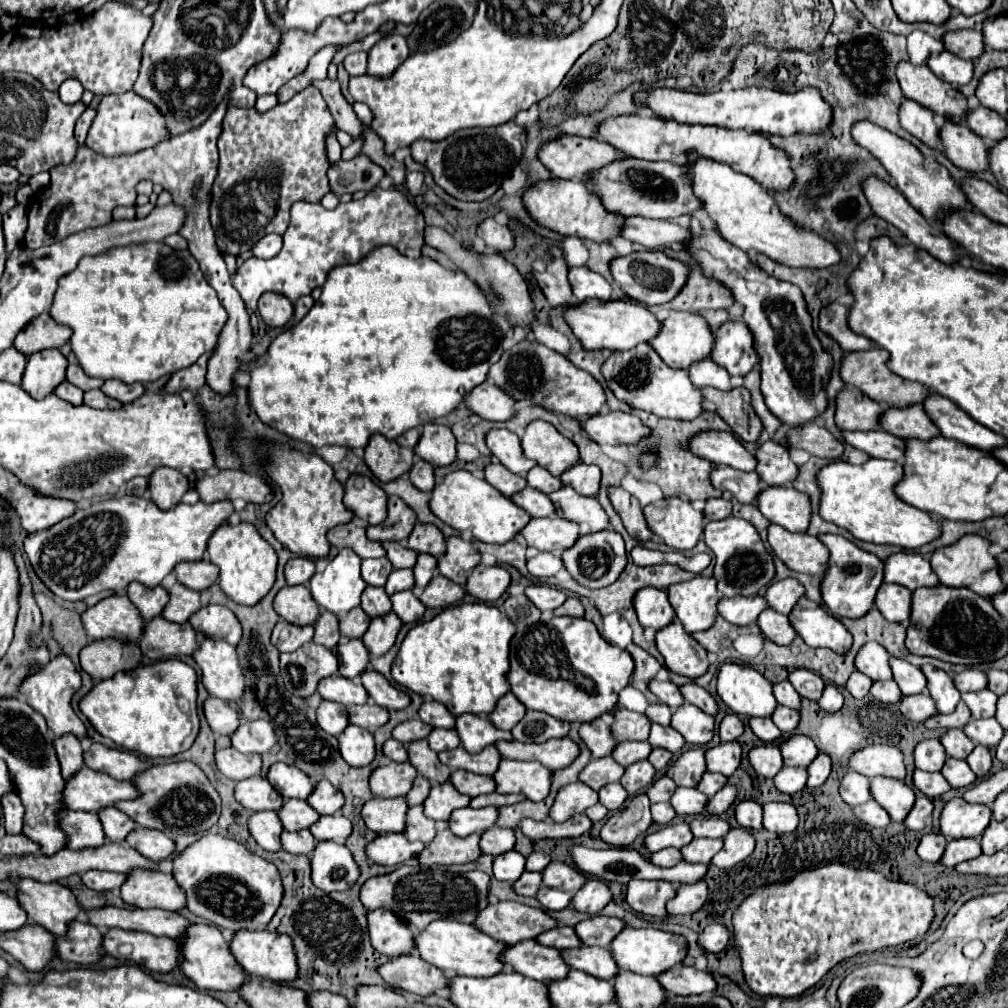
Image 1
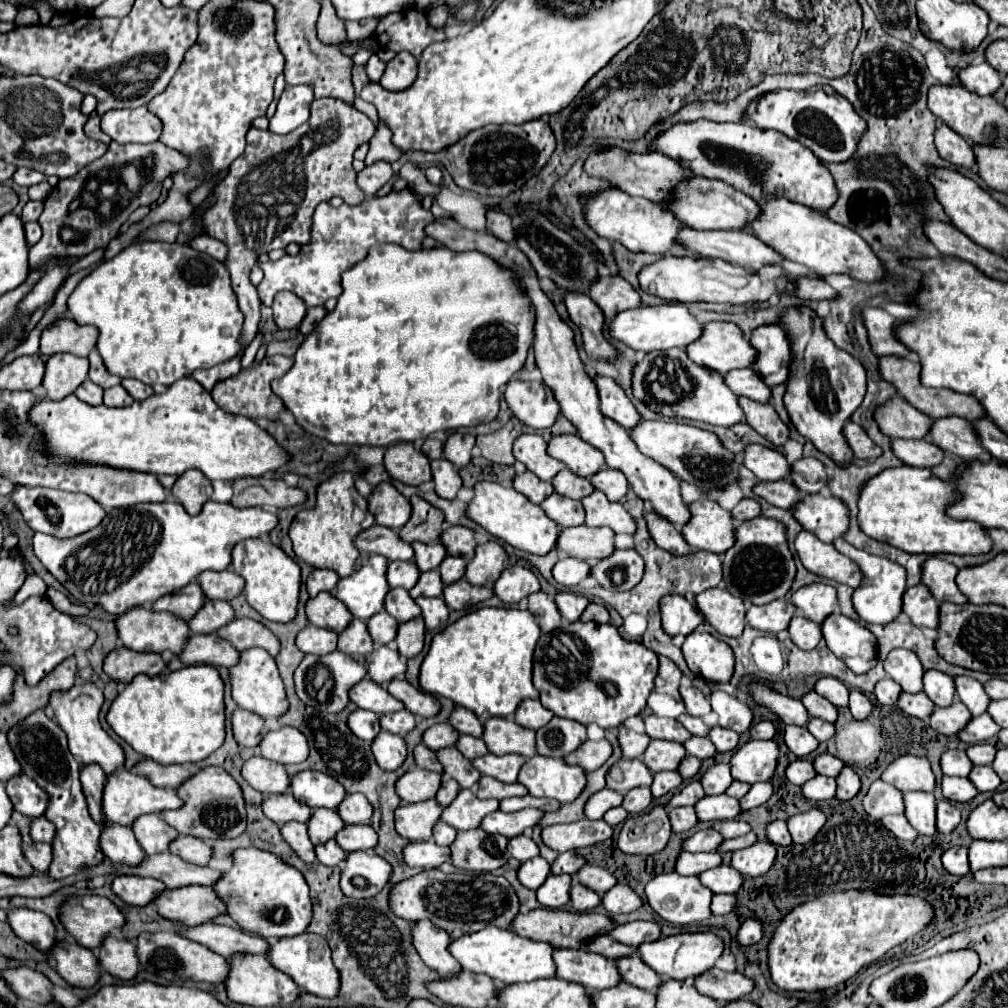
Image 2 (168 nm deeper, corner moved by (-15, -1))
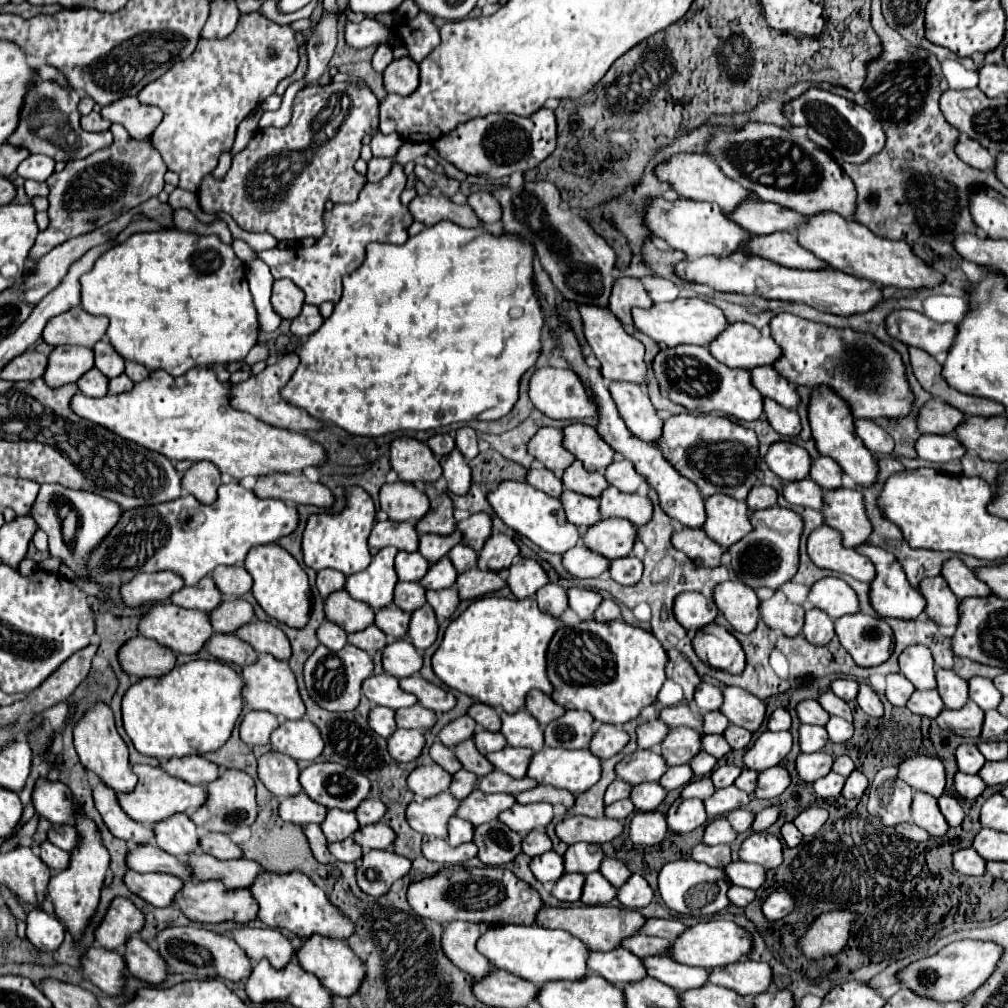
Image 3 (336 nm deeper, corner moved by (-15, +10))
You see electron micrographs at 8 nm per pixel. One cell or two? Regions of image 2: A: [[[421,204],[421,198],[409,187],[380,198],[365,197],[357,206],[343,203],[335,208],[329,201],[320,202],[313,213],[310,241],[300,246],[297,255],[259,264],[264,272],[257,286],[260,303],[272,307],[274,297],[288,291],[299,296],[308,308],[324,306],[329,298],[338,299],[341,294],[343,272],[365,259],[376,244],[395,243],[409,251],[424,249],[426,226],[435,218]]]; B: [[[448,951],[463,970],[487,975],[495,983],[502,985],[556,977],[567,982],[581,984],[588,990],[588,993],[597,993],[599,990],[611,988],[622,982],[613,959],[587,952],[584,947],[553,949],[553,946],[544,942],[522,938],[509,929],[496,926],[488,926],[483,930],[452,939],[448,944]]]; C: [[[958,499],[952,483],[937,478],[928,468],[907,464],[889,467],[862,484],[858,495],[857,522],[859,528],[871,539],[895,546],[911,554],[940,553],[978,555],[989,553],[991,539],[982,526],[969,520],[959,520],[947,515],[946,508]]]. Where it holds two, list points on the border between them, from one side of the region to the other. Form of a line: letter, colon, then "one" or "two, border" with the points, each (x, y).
A: one
B: two, border (554, 949), (551, 952), (551, 957), (554, 962), (556, 976)
C: one

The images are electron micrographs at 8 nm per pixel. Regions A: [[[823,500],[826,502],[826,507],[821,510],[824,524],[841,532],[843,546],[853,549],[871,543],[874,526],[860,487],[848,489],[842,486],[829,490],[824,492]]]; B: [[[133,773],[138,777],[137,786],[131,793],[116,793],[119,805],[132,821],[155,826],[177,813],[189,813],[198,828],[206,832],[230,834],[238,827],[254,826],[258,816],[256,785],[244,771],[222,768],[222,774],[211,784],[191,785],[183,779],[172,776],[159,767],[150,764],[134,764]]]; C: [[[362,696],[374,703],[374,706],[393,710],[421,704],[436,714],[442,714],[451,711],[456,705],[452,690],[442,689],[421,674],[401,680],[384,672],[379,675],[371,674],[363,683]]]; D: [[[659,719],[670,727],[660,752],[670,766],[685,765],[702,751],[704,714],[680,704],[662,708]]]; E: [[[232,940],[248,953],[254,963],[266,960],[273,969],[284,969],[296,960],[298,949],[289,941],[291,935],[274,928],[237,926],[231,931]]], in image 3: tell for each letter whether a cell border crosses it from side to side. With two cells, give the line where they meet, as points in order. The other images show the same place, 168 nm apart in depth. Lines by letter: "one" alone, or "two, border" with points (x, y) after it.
A: one
B: two, border (204, 786), (203, 788), (207, 794), (206, 801), (189, 814)
C: two, border (400, 680), (398, 682), (401, 686), (411, 692), (417, 698), (418, 703)
D: two, border (670, 728), (683, 726), (701, 730)
E: one

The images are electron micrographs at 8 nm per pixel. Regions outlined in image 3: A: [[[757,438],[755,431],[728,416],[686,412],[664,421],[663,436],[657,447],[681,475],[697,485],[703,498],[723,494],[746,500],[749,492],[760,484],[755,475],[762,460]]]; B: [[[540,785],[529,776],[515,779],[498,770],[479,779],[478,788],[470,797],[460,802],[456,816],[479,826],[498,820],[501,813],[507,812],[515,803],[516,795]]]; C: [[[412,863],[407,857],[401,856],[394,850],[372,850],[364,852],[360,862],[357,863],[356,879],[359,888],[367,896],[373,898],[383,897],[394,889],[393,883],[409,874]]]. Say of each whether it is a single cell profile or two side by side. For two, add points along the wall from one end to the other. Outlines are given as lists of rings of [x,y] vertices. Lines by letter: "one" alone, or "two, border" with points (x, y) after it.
A: one
B: two, border (478, 787), (486, 793), (502, 792), (515, 796)
C: one

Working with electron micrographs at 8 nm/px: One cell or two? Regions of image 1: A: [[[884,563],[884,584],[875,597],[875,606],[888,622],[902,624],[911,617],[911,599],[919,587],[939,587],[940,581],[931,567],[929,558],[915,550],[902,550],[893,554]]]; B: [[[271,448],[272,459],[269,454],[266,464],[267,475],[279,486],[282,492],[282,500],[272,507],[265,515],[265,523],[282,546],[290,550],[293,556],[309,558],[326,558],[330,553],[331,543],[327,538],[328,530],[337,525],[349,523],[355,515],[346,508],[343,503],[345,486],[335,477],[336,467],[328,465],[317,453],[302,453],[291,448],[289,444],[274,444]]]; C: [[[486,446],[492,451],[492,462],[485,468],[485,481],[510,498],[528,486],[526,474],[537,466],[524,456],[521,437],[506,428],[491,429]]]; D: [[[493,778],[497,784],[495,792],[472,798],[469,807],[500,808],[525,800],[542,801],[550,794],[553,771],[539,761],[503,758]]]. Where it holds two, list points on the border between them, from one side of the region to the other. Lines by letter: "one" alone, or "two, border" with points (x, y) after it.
A: two, border (885, 582), (897, 583), (913, 591)
B: one
C: two, border (492, 459), (495, 458), (509, 470), (524, 476)
D: two, border (495, 792), (521, 793), (527, 799)

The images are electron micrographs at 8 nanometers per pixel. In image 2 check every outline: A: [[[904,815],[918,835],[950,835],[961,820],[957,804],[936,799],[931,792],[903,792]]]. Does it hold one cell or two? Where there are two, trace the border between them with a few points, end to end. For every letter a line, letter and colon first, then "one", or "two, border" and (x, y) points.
A: two, border (936, 802), (935, 831), (937, 833)

